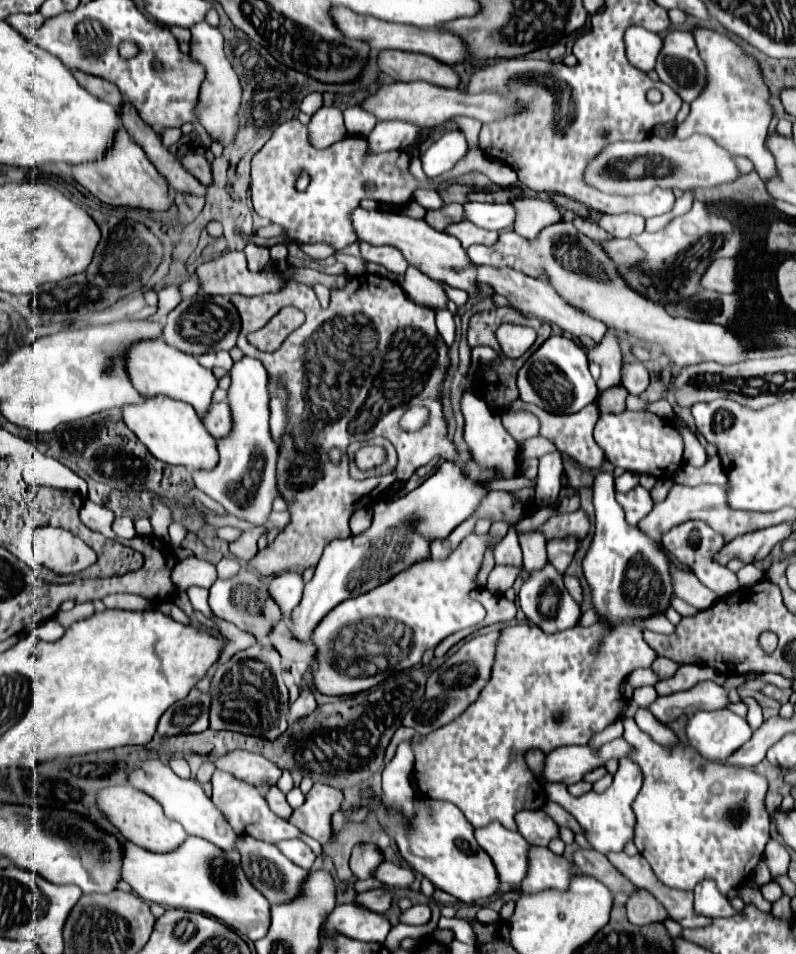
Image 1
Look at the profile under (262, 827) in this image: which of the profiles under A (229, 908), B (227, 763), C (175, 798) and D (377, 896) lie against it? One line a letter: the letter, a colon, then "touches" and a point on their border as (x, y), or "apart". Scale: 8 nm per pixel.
A: apart
B: touches (237, 778)
C: touches (223, 815)
D: apart

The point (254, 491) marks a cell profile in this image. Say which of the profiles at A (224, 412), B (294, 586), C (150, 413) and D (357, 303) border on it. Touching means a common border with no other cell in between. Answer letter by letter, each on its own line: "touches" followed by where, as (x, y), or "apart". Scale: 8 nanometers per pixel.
A: touches (232, 424)
B: apart
C: touches (216, 464)
D: touches (276, 473)

